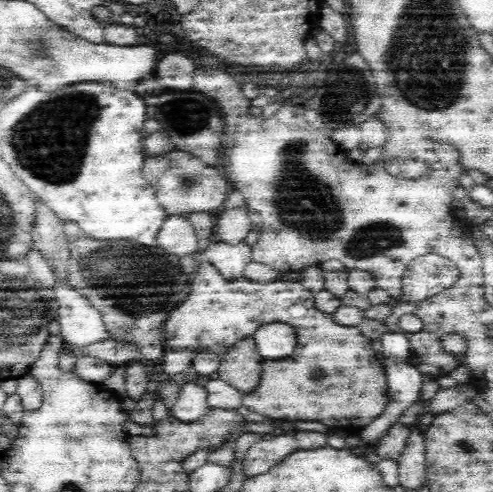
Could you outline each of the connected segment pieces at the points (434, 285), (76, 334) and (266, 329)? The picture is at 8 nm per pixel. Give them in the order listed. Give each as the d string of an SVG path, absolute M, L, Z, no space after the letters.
M428 254L412 260L402 278L402 300L404 302L424 302L452 288L460 278L456 264L444 256Z
M68 280L58 284L52 296L58 302L60 322L60 334L56 340L62 342L62 346L88 348L110 338L100 312L92 308L92 304L88 304L88 300L68 284Z
M268 324L260 326L252 338L256 342L256 350L262 356L262 360L284 360L294 352L298 334L292 326Z

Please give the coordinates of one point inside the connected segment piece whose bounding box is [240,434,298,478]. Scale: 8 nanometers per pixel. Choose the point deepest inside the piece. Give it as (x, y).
(263, 455)

